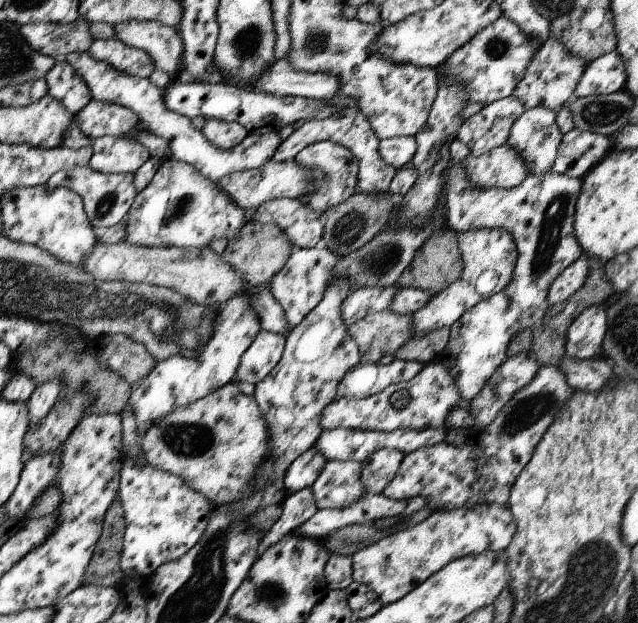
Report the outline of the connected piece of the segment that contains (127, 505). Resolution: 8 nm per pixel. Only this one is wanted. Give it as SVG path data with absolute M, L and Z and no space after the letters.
M129 456L121 469L118 497L125 511L120 563L126 577L142 575L147 578L162 563L190 551L206 529L212 509L210 501L188 487L182 478L154 469L148 463L138 466Z

